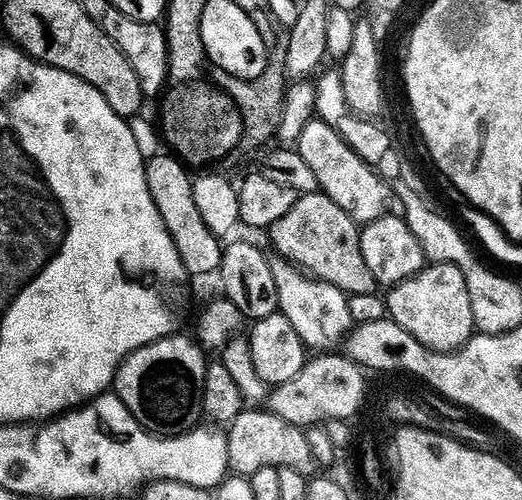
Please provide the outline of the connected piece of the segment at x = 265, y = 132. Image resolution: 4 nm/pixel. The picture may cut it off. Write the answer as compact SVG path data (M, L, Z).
M279 36L275 47L269 52L267 67L261 77L256 79L240 79L226 73L224 69L213 67L211 84L226 92L235 103L243 121L243 133L238 145L223 158L220 167L223 172L231 173L244 159L254 151L262 148L277 136L283 117L284 98L288 88L286 59L288 53L288 37Z

